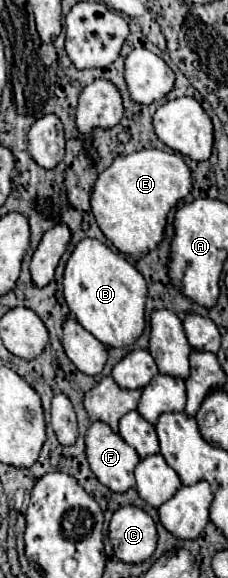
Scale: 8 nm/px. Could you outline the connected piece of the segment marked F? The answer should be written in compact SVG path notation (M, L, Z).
M92 423L86 433L86 455L96 479L112 493L124 493L134 487L134 469L140 457L108 425Z

